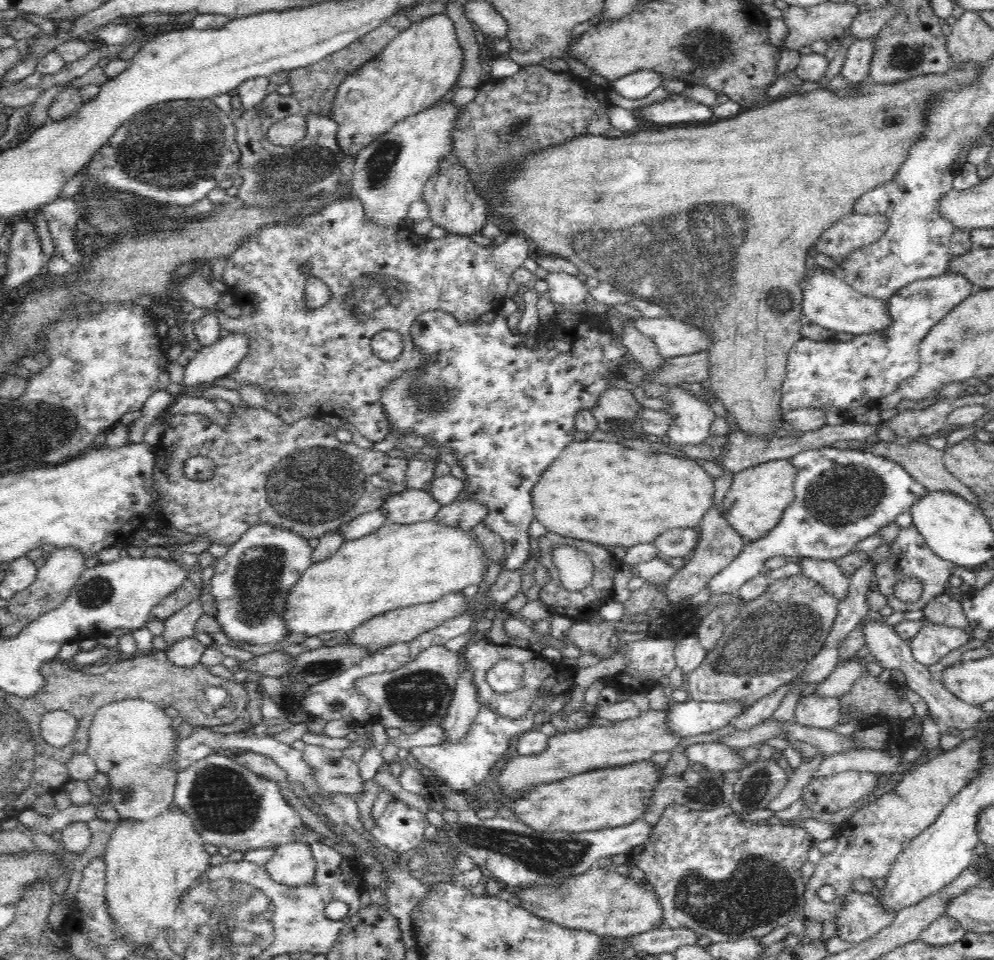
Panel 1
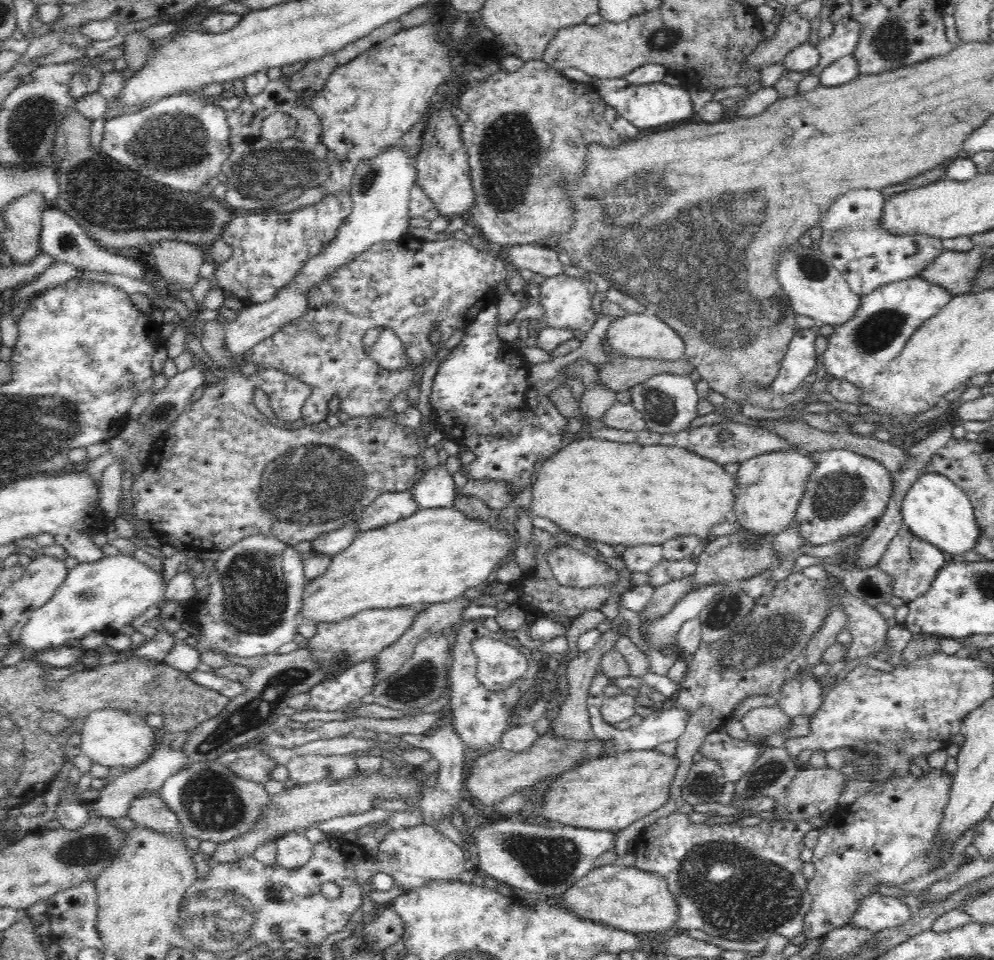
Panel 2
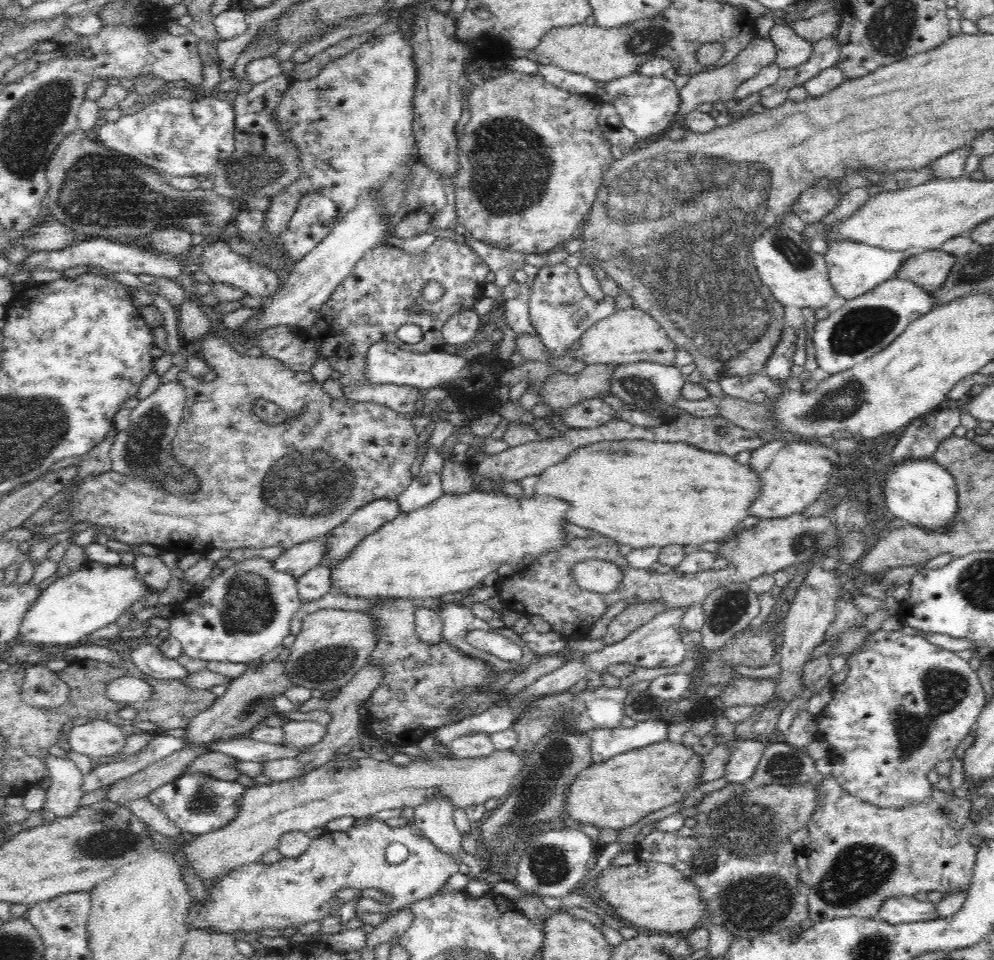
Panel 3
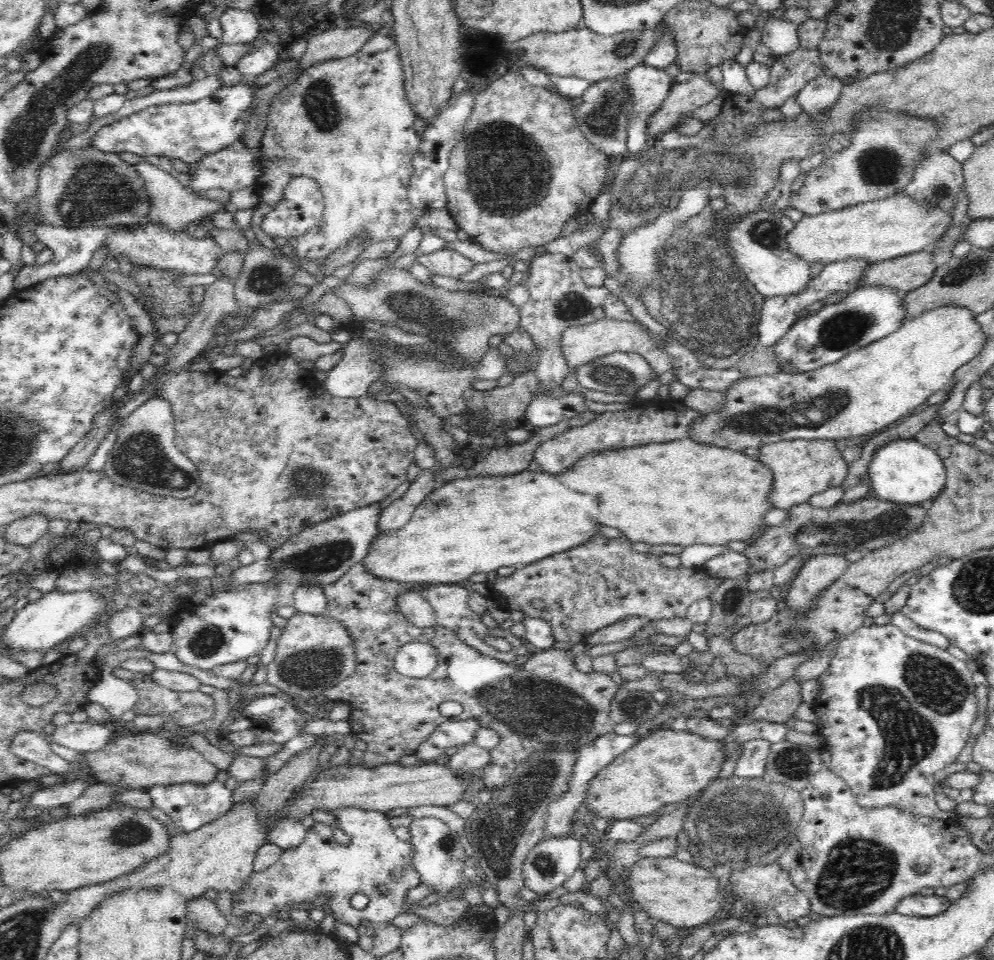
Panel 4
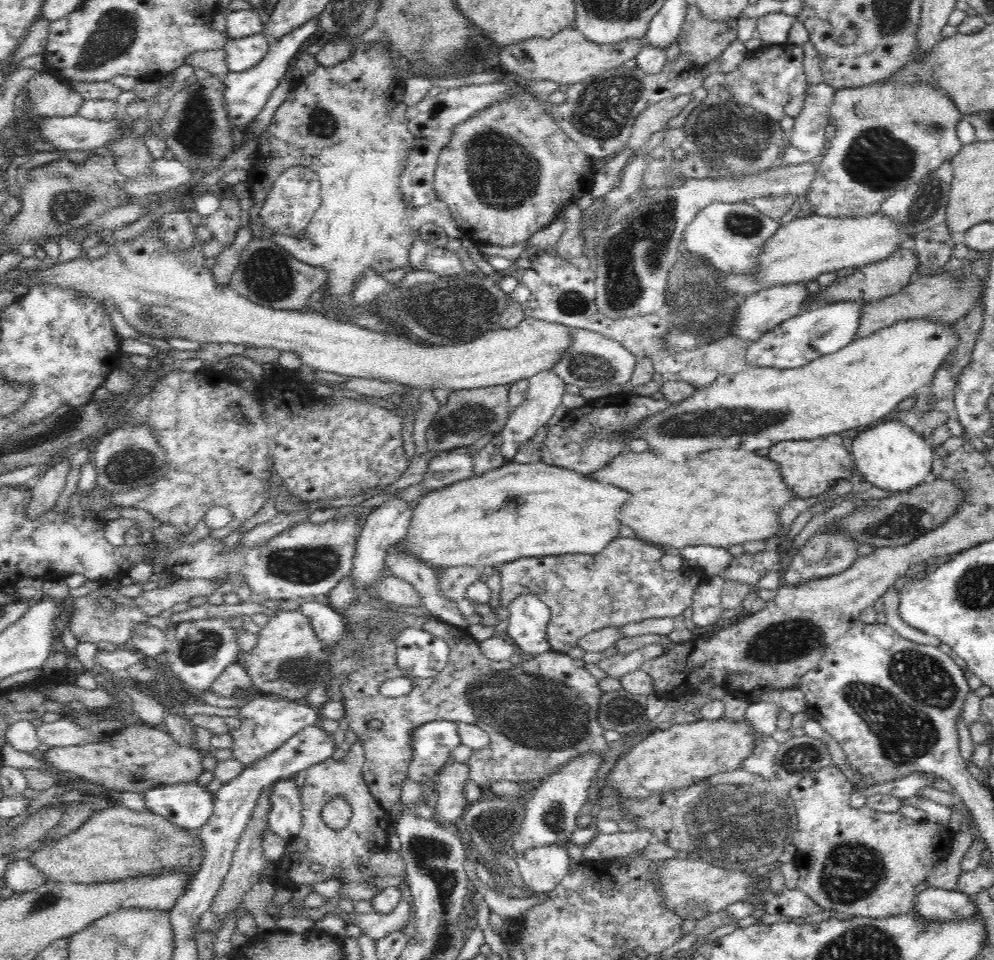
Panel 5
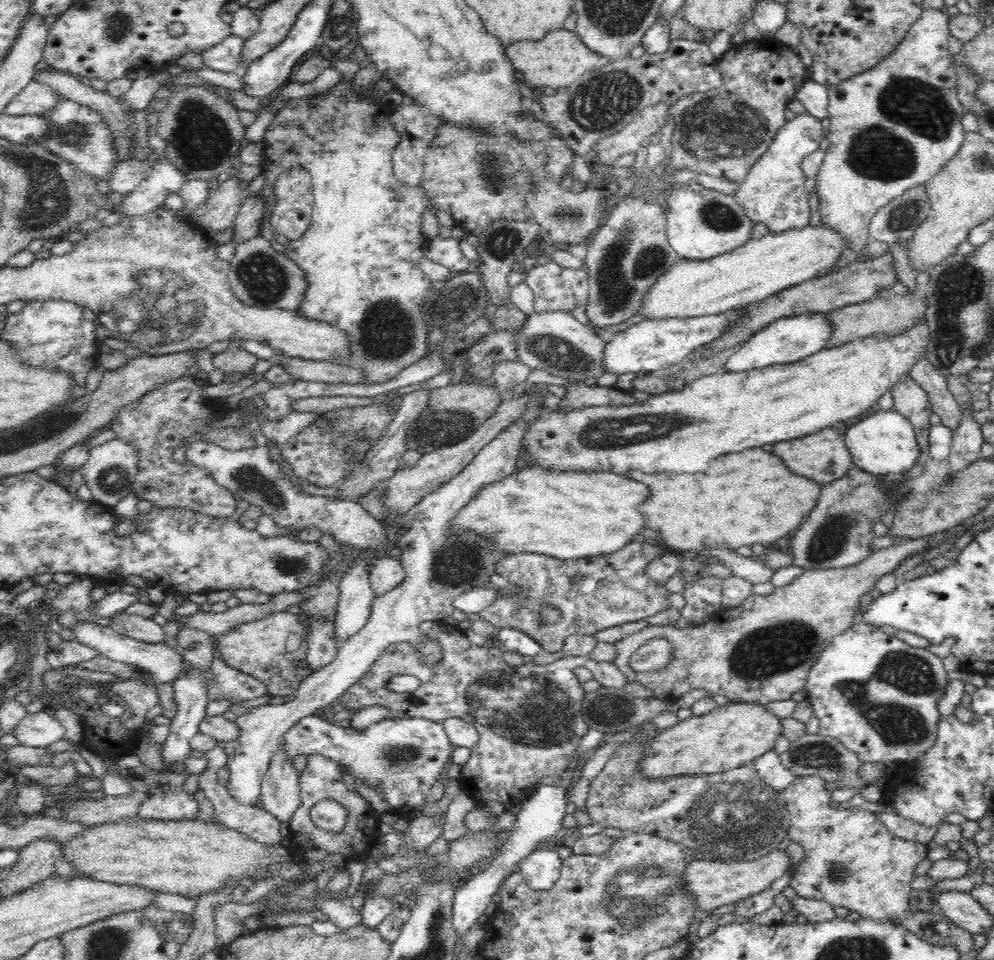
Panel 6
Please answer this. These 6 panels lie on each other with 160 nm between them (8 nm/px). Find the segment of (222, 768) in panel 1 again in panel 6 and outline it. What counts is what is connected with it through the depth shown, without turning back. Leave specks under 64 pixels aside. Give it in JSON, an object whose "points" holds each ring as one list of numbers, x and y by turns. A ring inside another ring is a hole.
{"points":[[182,786,149,792,138,816,144,821,187,821,202,817,194,796,186,793]]}

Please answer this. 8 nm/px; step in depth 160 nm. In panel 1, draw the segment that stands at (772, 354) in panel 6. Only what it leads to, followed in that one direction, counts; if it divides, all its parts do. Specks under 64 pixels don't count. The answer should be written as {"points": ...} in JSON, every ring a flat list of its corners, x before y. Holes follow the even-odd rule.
{"points":[[945,272,932,278,911,282,899,288,885,300,889,306,890,317,892,317,892,326,886,332,854,335,854,338,849,341,838,341,835,344,802,337,795,342,787,358,787,371,781,386,780,399,783,412,790,412,802,407,821,409,822,406,835,406,845,414,848,408,878,406,877,402,880,398,892,394,901,382,917,373,920,364,919,344,930,332,932,326,941,322,954,306,966,300,976,290,978,288,974,287,965,276]]}

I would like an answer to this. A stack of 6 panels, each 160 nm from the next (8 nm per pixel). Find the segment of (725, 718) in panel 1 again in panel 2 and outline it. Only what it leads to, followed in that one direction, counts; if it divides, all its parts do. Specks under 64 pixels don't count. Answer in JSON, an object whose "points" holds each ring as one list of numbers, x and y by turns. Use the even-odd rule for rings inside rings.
{"points":[[598,669,596,676,594,676,594,680,592,680,592,686,590,686,589,689,587,708,594,737,600,739,606,747,612,747,616,755,622,752,656,749,656,746,659,744,677,741,678,738,684,734,686,724,688,724,688,719,690,719,690,713,686,713,686,711,682,709,668,709,667,707,661,707,659,710,655,711,654,714,643,719,639,726,634,726,628,730,618,730,618,728,614,728,614,726,604,722,601,713,598,711,598,705,601,704,602,700,605,698,604,690,609,686,608,680,609,679,603,674,603,672]]}

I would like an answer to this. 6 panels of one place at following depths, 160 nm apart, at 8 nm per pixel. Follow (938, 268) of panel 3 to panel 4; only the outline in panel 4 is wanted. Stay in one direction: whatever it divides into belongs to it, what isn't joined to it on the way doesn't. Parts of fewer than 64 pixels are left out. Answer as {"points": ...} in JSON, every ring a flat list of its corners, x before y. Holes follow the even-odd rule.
{"points":[[930,252,911,253,904,257,872,263,863,272,860,287,890,286,899,290,899,294,926,284,938,265]]}

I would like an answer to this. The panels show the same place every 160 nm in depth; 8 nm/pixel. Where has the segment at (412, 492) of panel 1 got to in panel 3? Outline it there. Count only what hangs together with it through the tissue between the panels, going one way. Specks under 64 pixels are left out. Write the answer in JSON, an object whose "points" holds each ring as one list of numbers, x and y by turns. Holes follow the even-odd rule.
{"points":[[382,498,369,502,366,506,353,512,341,525,322,537,327,544,327,553,321,563,331,569,348,558,352,550,368,536,376,532,388,521,394,520,400,514,397,500]]}

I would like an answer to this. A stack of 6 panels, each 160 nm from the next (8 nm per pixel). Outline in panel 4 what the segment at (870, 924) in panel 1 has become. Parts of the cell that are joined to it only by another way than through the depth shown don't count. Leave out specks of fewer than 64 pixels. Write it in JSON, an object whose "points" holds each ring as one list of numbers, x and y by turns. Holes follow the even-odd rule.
{"points":[[915,893,912,896,902,898,896,906,896,913,911,917,933,917,942,914,951,905,950,899,944,896,920,895]]}

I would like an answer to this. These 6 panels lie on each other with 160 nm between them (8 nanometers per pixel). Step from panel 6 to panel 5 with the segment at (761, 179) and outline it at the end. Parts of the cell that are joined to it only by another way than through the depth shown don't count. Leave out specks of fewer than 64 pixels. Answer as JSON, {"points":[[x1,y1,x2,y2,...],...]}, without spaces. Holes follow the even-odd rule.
{"points":[[824,82,807,86,805,104,801,113,795,118,788,147,782,157,779,158,776,166,804,164,814,160,815,156,822,154,822,150,826,146,826,126,829,124,828,119,832,118,829,108,831,107,835,90,836,88]]}

